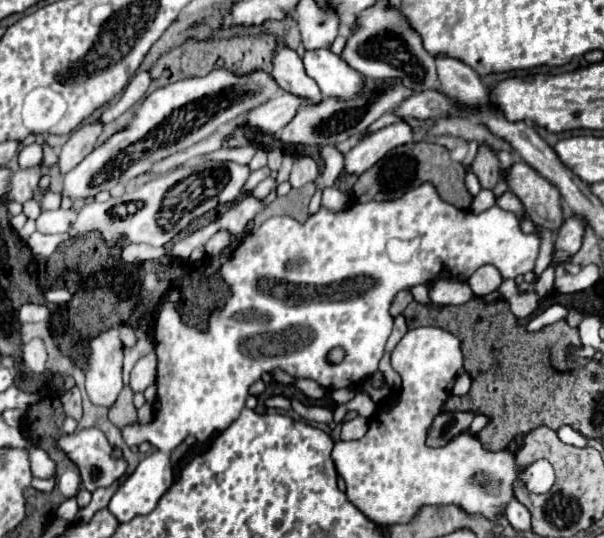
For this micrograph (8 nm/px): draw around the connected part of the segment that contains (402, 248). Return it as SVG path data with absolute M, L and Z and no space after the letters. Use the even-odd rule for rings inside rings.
M429 182L407 190L401 198L383 202L355 202L341 212L331 212L321 206L319 212L309 216L303 224L291 216L269 218L255 228L251 236L267 238L259 238L257 242L253 238L243 240L243 244L222 265L219 273L229 285L231 296L225 306L211 310L207 332L199 334L200 329L189 328L181 320L183 294L179 286L173 286L157 306L153 332L157 354L157 398L153 404L155 418L149 424L133 422L121 428L121 436L127 446L149 442L157 450L141 460L135 472L111 498L107 508L119 522L129 522L135 516L149 514L157 506L161 496L173 484L173 450L187 436L207 442L211 436L223 432L233 420L237 420L239 412L245 408L245 400L249 398L249 388L261 380L265 372L279 368L297 380L311 378L323 388L357 388L377 372L379 360L385 352L385 342L393 330L389 306L397 292L411 290L417 284L431 284L439 278L469 280L469 276L485 264L495 266L503 280L515 278L535 268L541 248L539 236L521 232L519 218L513 212L499 206L491 206L481 214L459 210L441 200L435 186ZM303 286L315 288L317 294L299 294L297 290ZM333 346L343 346L347 354L339 366L327 364L327 352Z

